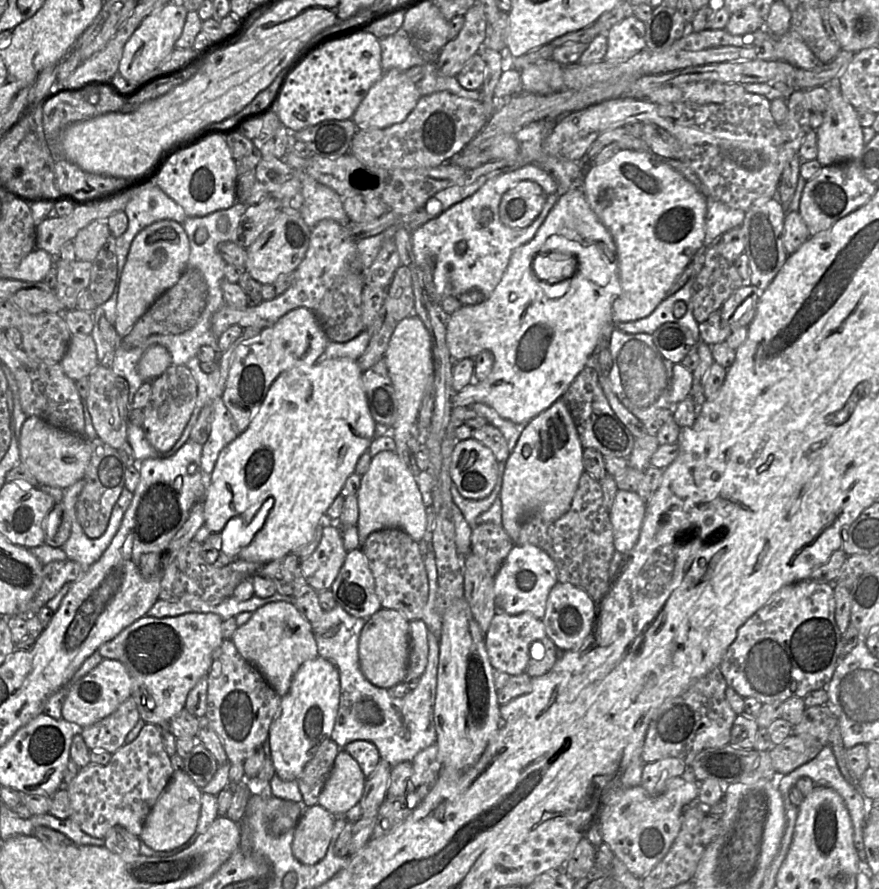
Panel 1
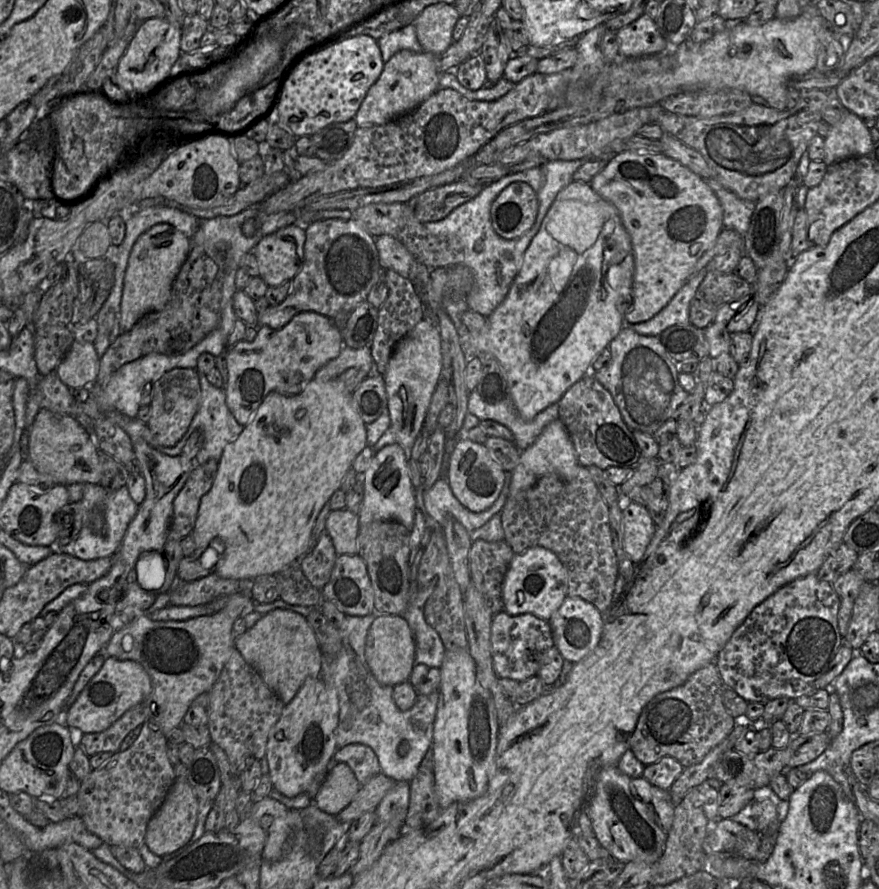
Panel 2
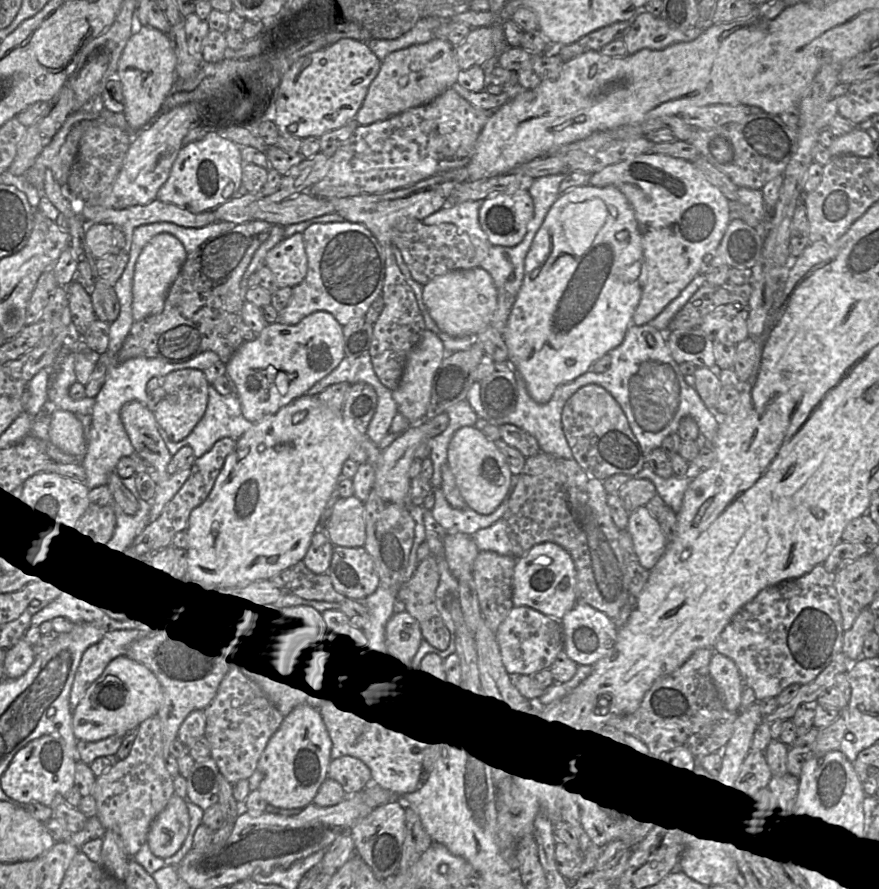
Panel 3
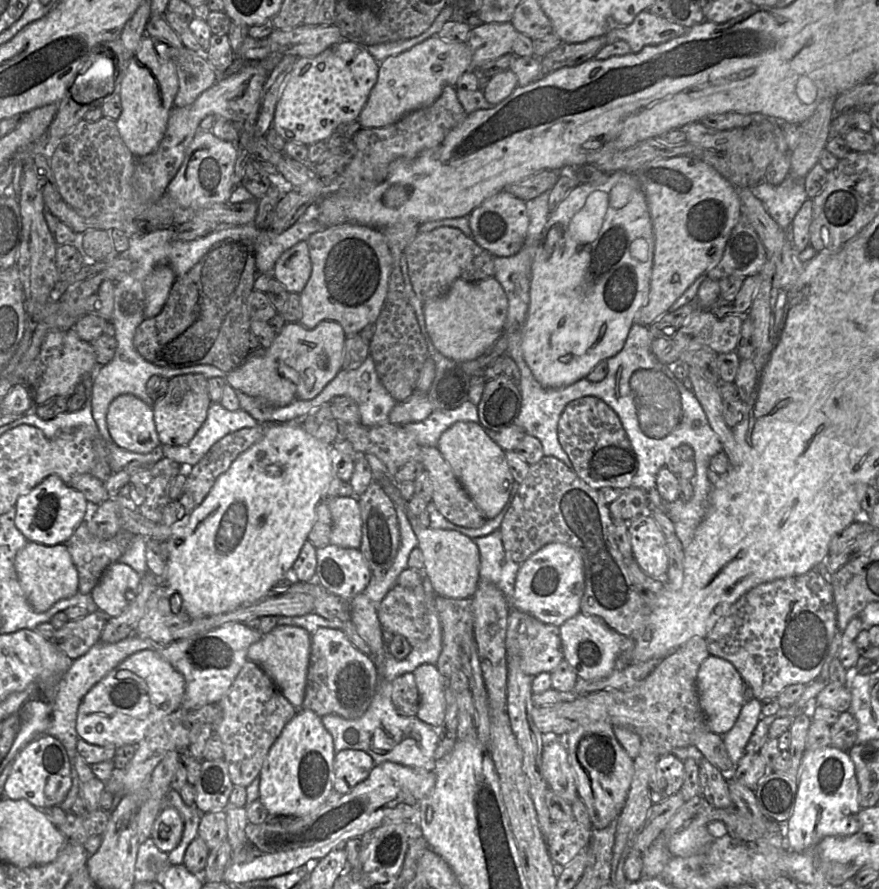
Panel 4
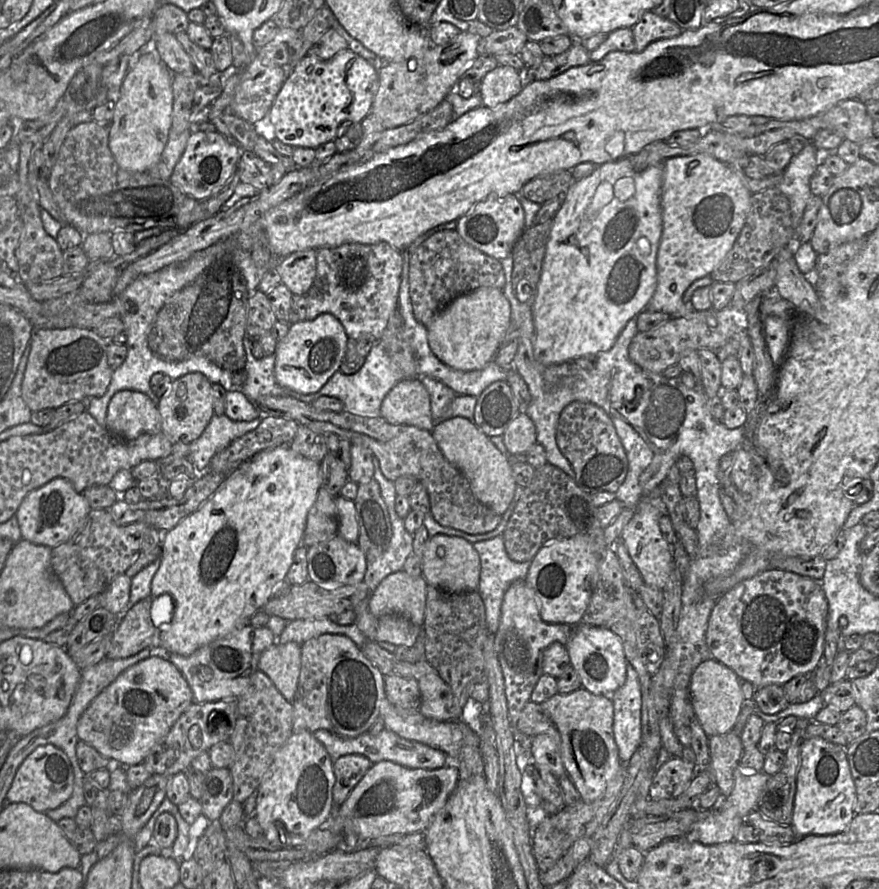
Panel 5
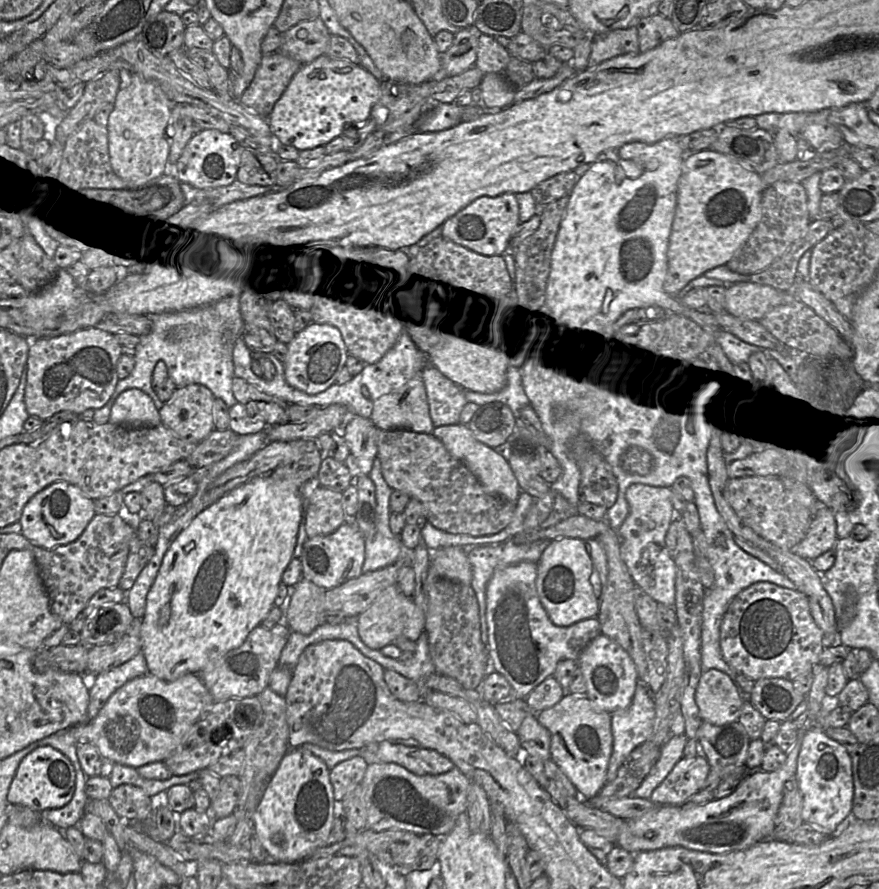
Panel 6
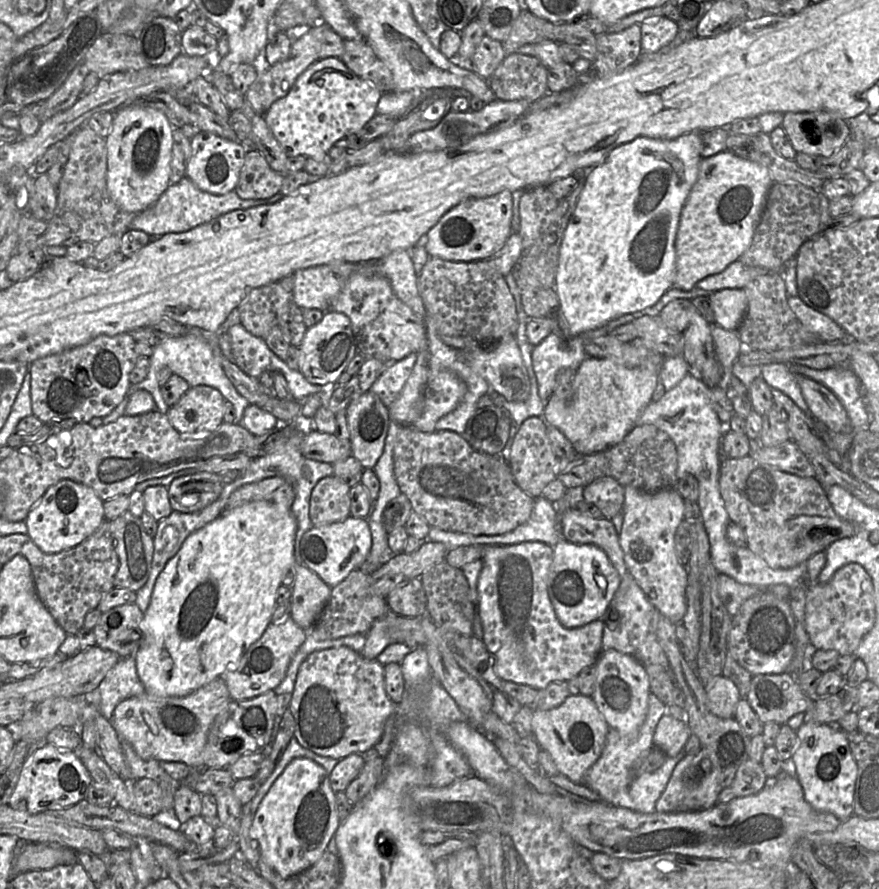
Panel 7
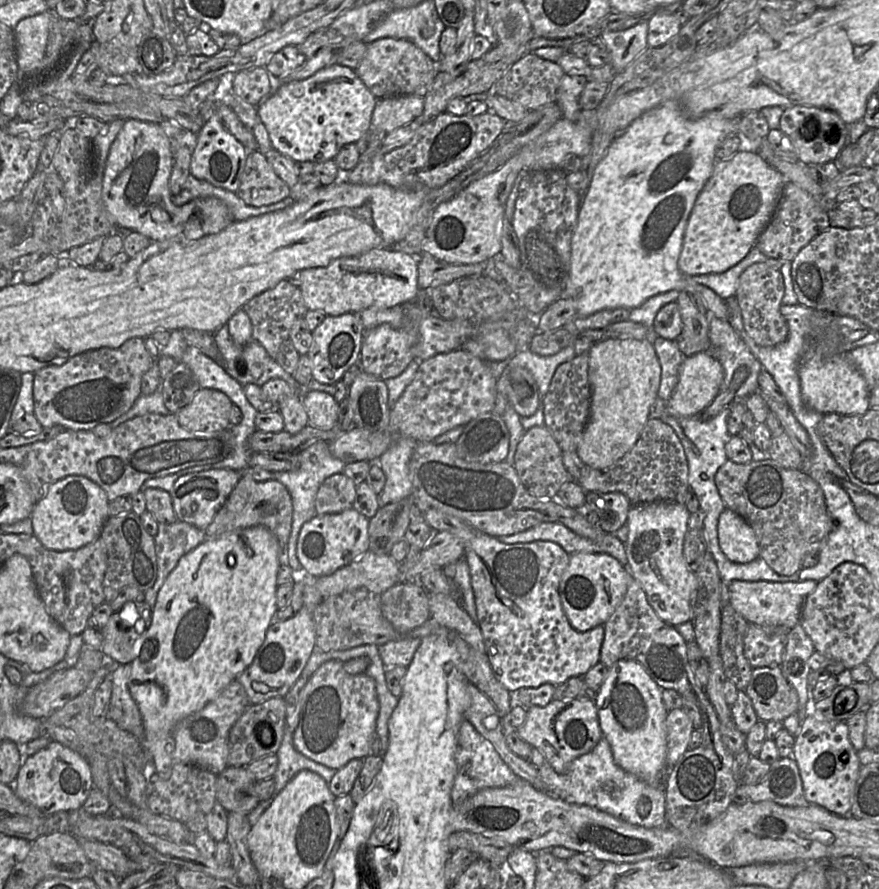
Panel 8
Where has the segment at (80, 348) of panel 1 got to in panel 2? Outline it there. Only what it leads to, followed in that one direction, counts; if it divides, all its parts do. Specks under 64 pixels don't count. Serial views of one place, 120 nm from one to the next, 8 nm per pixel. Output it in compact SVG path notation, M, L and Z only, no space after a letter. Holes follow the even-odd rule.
M74 340L56 368L61 381L70 389L90 386L96 381L100 365L94 342Z

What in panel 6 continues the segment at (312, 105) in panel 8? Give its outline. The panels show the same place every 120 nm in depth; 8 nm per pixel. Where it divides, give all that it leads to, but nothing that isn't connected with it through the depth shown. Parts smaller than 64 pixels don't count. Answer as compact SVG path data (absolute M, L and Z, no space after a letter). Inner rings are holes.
M321 55L312 62L303 64L294 74L280 99L268 116L271 131L278 145L292 146L298 151L324 147L339 137L347 125L361 125L370 116L373 106L381 95L381 82L360 64L348 59Z

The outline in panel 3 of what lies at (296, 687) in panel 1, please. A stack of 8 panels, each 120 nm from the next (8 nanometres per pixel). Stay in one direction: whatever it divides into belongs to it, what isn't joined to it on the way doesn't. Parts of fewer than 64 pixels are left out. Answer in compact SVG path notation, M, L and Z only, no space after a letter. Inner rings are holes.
M314 694L305 696L285 717L262 753L259 770L263 772L263 779L259 790L264 799L273 807L284 809L307 807L315 800L321 786L329 777L329 766L332 761L331 750L332 740L329 735L324 699Z

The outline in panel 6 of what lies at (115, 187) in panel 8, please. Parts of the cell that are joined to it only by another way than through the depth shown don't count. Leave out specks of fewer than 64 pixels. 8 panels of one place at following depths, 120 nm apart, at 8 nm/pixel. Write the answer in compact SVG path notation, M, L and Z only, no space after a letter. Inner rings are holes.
M131 75L131 82L128 86L120 88L117 96L116 96L116 101L114 104L114 110L112 111L111 115L109 116L108 119L108 126L107 126L107 131L108 131L108 152L109 152L109 160L110 160L110 165L112 168L113 173L115 176L127 187L129 188L138 188L141 187L145 184L147 184L149 181L158 178L162 175L165 174L165 169L167 167L167 162L168 162L168 154L170 152L170 143L169 143L169 138L168 138L168 128L169 128L169 118L170 118L170 112L172 109L172 104L163 90L160 88L160 86L151 80L147 80L142 78L139 75Z

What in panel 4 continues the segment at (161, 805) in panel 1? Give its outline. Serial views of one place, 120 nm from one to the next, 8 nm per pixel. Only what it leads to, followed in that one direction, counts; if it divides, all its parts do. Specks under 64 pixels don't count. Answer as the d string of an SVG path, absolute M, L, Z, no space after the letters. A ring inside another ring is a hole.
M164 807L157 816L152 827L151 838L154 844L165 853L170 853L180 843L184 822L177 809Z

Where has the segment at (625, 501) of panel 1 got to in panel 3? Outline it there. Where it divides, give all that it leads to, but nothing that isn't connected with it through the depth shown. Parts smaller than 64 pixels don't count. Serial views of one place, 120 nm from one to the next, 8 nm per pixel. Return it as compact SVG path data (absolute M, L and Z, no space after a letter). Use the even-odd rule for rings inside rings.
M645 506L628 516L628 532L640 565L650 571L665 551L667 539L661 526Z

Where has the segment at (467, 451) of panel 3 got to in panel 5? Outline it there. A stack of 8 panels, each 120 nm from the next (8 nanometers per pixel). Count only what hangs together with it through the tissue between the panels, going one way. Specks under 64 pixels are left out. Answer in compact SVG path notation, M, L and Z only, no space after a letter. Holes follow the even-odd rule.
M463 417L436 423L431 432L444 457L468 479L475 497L495 513L503 515L517 487L508 456L498 450L472 420Z

